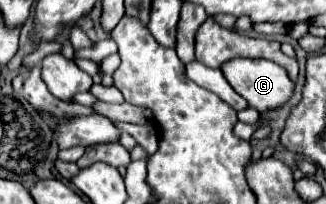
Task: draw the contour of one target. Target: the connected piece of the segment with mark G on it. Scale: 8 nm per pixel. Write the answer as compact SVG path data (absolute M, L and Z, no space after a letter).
M231 59L221 67L223 75L227 77L229 85L247 99L247 103L257 109L259 113L269 113L269 111L277 111L281 109L295 93L295 83L291 81L289 73L285 67L277 65L275 61L269 59Z

